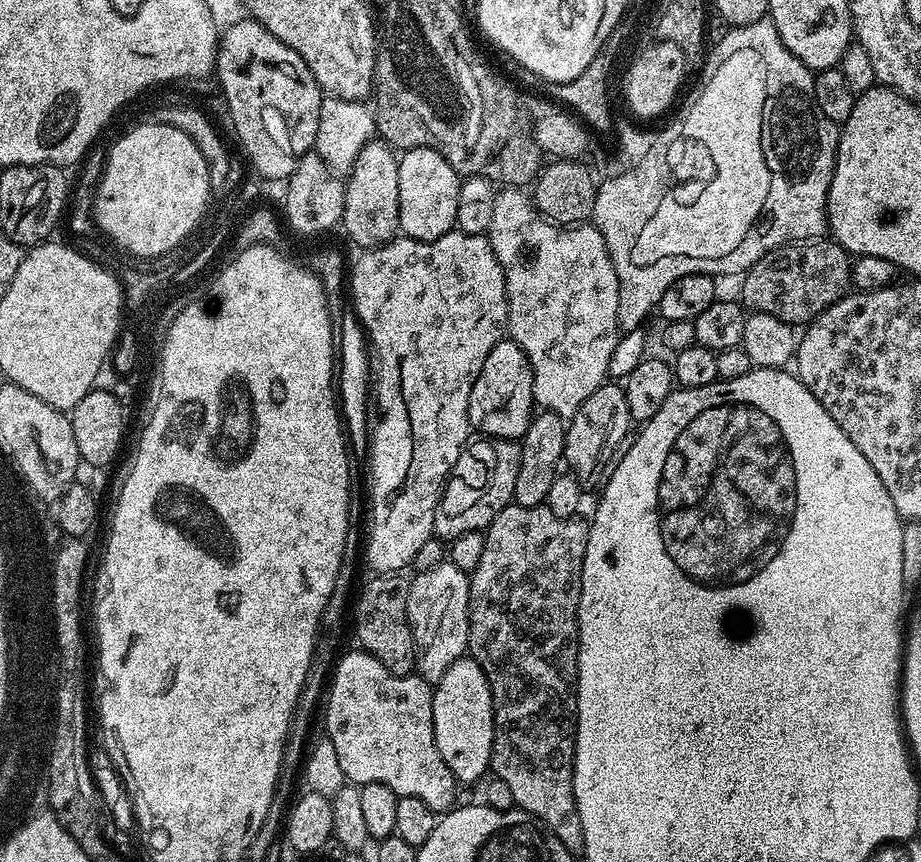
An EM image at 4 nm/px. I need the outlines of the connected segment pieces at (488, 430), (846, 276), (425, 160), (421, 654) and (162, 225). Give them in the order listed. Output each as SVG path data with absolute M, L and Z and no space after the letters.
M505 338L490 350L486 366L470 390L468 423L481 437L519 441L526 434L534 415L532 367L526 354L510 338Z
M831 238L801 240L773 248L744 273L743 307L774 314L774 318L793 326L807 325L852 288L852 262L850 253Z
M410 148L399 157L398 218L400 232L410 240L437 240L456 228L458 194L462 177L438 154L429 148Z
M445 562L434 566L434 570L416 572L413 577L408 586L406 610L416 647L416 672L427 684L435 686L442 678L442 674L446 674L446 670L450 670L450 666L454 666L454 662L461 659L468 651L468 603L470 602L468 582L470 576L451 562Z
M145 122L107 149L107 163L95 197L97 229L116 236L136 252L155 253L183 236L213 191L206 158L174 126Z

